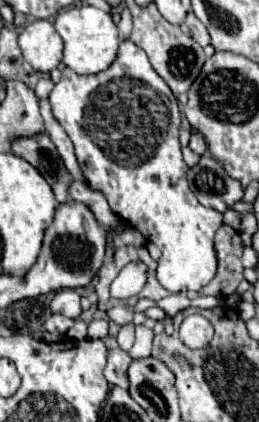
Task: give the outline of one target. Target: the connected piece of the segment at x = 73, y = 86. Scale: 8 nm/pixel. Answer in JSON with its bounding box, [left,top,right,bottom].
[50,40,222,294]

